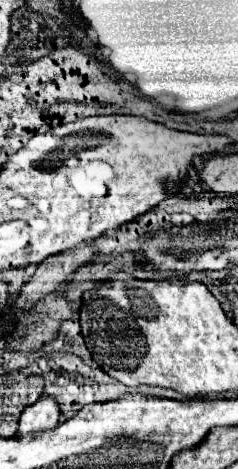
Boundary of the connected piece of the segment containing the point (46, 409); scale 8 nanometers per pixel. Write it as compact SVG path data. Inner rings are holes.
M43 396L35 404L31 404L23 410L23 414L19 418L17 434L27 436L33 432L55 428L55 424L59 424L59 404L53 398Z

